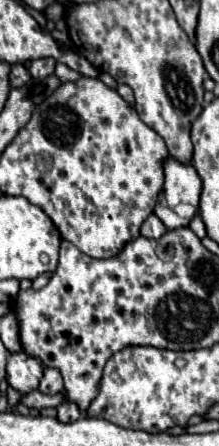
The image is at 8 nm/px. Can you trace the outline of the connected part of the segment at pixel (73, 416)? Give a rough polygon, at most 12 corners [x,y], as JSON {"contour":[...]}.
{"contour":[[65,400],[57,408],[61,422],[81,418],[81,410],[75,402]]}

